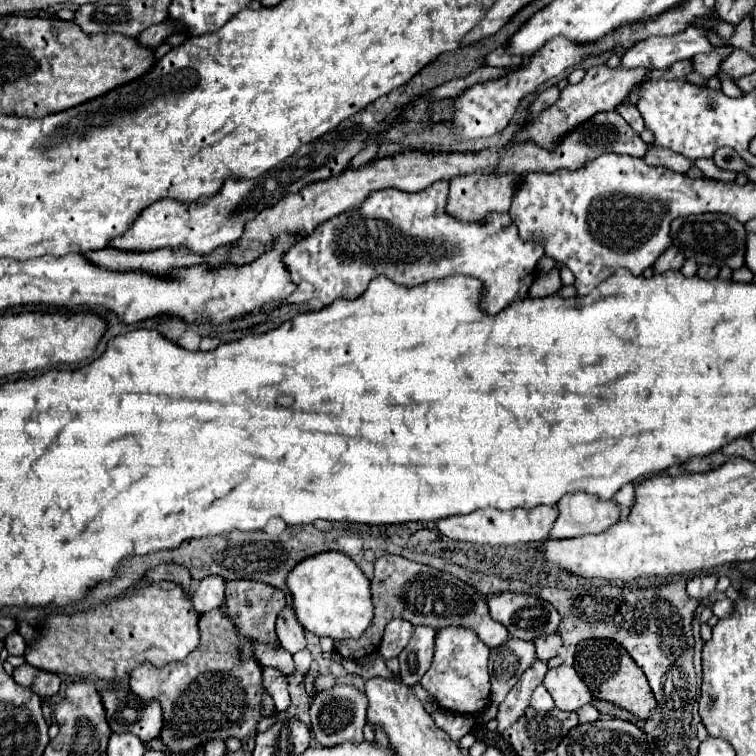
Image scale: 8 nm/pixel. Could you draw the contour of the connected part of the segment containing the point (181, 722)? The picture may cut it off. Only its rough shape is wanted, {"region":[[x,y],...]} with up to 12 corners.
{"region":[[220,609],[200,647],[130,689],[160,699],[160,739],[186,751],[254,733],[262,669]]}

